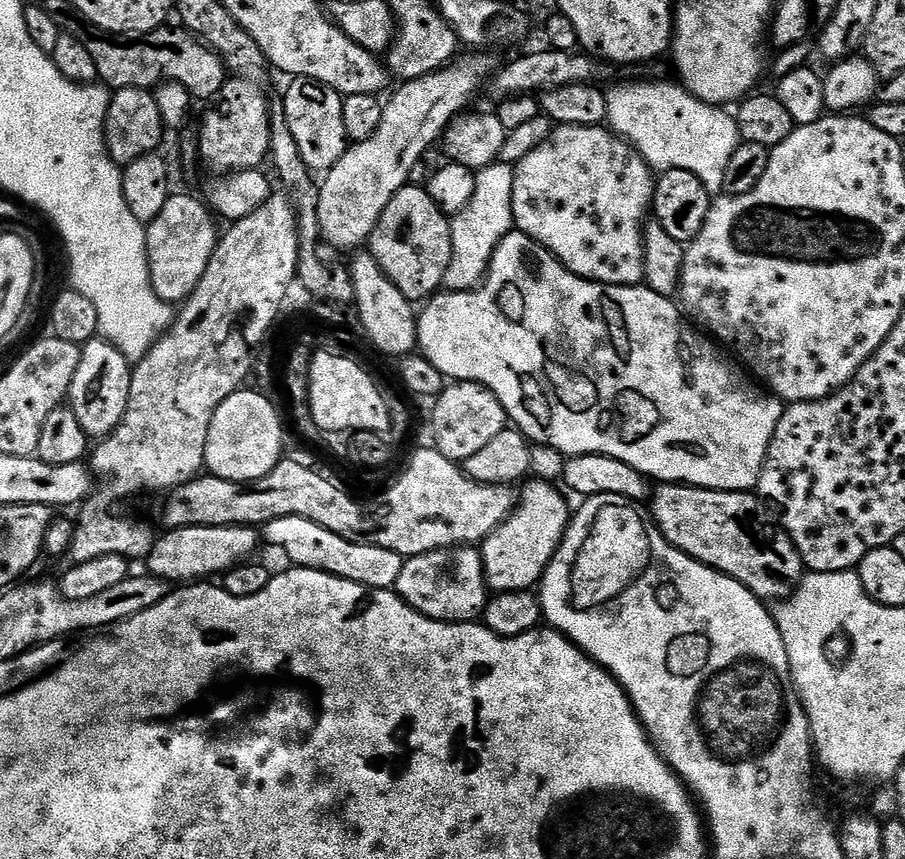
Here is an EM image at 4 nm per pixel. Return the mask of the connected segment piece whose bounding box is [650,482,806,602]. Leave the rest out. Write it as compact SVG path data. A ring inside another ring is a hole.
M660 482L655 485L651 493L651 504L652 519L675 548L681 548L687 556L692 556L698 562L716 568L730 578L742 582L751 589L754 595L765 602L772 602L775 596L783 597L788 584L795 585L805 575L806 565L796 548L796 543L788 535L788 531L778 523L769 505L755 491L727 492L726 490L696 488L692 484Z

